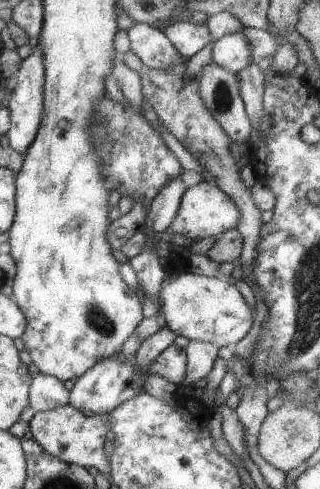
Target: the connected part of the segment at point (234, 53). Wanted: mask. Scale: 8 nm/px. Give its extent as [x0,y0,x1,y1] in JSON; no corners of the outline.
[212,29,254,74]

